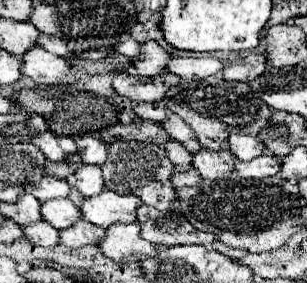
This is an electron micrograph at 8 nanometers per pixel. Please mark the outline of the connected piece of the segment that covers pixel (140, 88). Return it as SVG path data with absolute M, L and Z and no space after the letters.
M117 75L111 83L117 95L123 95L131 101L147 101L157 103L165 97L165 91L177 85L177 75L155 75L155 77L133 77L133 75Z

